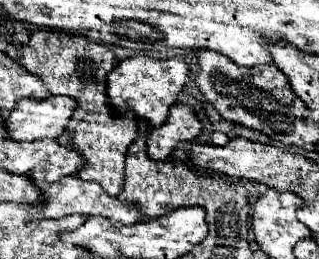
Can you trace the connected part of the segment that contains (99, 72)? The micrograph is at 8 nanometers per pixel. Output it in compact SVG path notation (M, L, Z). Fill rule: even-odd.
M38 29L30 35L28 43L22 45L22 65L38 75L52 95L68 95L78 101L78 109L58 141L82 153L86 165L78 171L78 177L84 181L96 181L112 197L122 191L124 157L128 145L138 135L140 125L134 111L120 113L108 103L106 77L116 63L116 55L108 47L94 43L88 37L62 31Z

